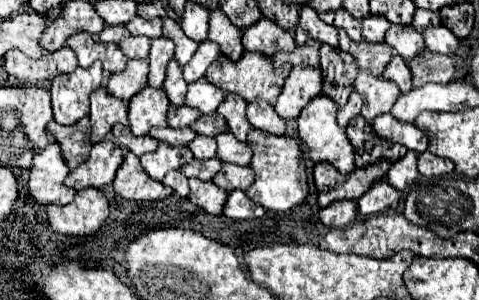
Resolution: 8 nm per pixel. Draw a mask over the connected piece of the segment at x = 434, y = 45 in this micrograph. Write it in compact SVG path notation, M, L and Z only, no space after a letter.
M437 26L437 28L429 28L423 32L423 38L425 38L425 48L429 52L439 52L439 54L453 54L459 46L459 40L449 32L445 30L443 26Z

